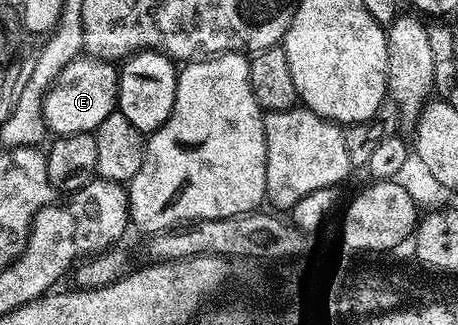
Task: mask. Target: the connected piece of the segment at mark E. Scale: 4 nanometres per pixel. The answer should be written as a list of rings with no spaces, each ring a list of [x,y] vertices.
[[[85,53],[68,61],[54,84],[46,92],[42,102],[42,117],[47,132],[55,136],[84,133],[98,128],[100,121],[108,117],[118,106],[119,68],[109,59],[97,59]]]

